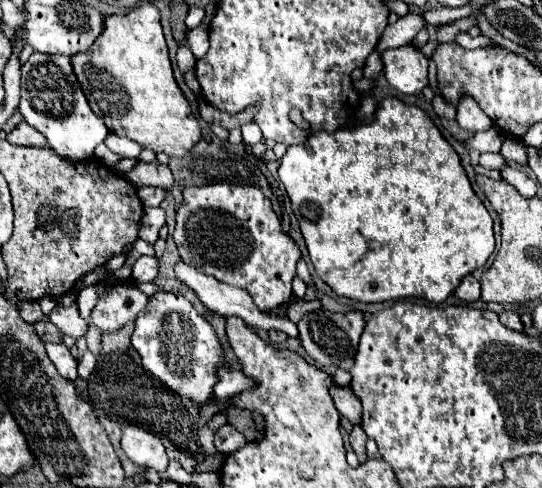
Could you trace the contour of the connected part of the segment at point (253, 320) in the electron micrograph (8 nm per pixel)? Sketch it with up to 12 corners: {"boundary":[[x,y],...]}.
{"boundary":[[179,262],[175,274],[209,310],[299,338],[297,324],[255,306],[243,288]]}

